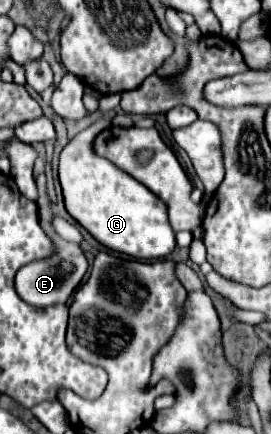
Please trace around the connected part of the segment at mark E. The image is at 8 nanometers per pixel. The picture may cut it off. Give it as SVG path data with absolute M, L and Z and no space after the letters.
M38 175L36 177L36 185L38 185L38 213L40 213L40 225L46 231L46 235L50 237L50 241L54 243L54 253L50 257L44 257L40 261L32 261L28 265L24 265L18 273L16 273L16 293L32 307L52 307L52 305L64 305L70 295L76 291L76 287L80 285L86 269L88 269L88 261L84 257L84 251L80 249L78 243L66 241L62 239L54 227L52 227L52 203L50 197L46 193L46 177Z

